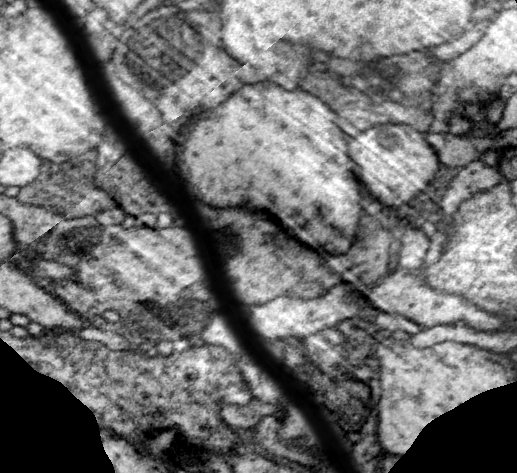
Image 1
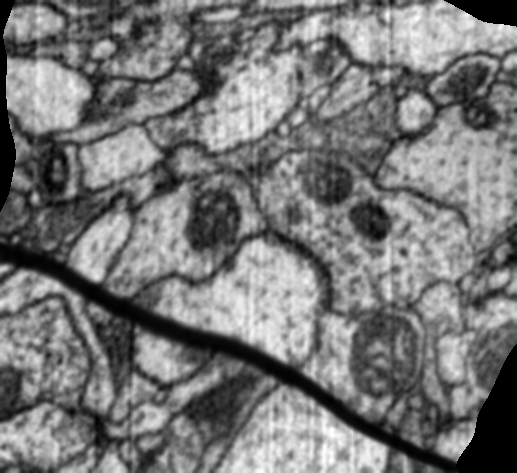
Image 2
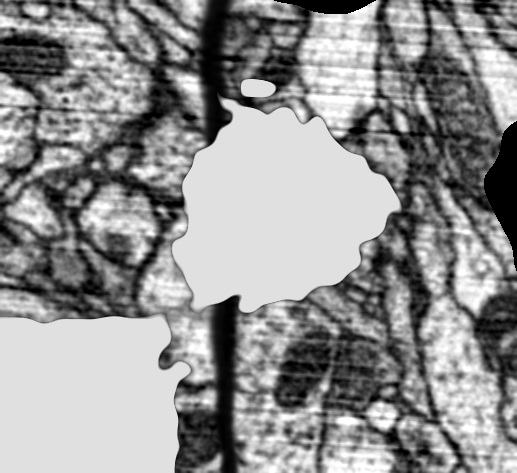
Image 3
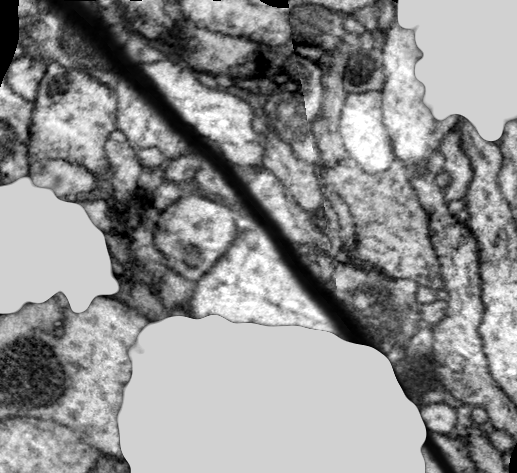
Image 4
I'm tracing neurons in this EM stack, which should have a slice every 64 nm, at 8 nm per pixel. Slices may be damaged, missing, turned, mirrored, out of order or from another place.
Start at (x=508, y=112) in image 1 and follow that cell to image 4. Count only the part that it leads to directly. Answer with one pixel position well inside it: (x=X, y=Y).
(x=50, y=181)

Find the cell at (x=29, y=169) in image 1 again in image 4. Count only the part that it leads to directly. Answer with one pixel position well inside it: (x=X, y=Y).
(x=438, y=416)

